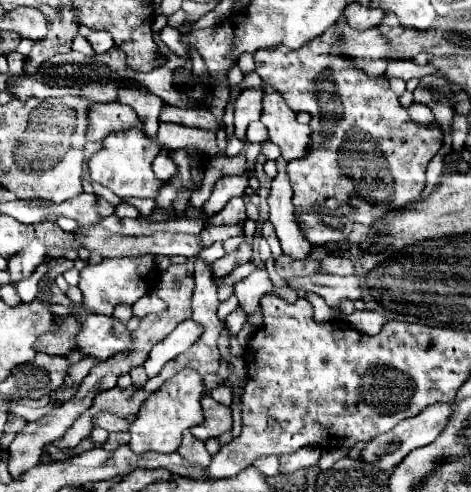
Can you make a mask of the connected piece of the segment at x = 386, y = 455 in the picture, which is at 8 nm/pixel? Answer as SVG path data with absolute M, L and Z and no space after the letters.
M439 404L439 406L425 408L425 410L423 410L421 414L417 414L415 418L407 418L407 420L403 420L399 426L395 426L393 430L385 432L385 434L381 434L381 436L375 436L371 442L367 442L365 448L361 450L361 460L367 462L373 470L391 472L411 450L431 444L431 442L443 432L449 416L451 416L451 406L449 406L449 404Z

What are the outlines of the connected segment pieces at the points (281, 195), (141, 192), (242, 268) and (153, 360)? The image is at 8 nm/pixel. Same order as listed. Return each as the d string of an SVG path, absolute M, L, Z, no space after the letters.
M283 158L277 160L279 174L271 182L271 192L269 192L269 220L275 226L277 238L281 242L283 254L287 254L293 260L305 260L313 248L311 242L303 238L299 232L297 220L295 220L295 208L293 208L293 190L287 180L285 172L287 162Z
M129 128L123 132L113 132L103 140L103 148L87 162L89 176L93 182L99 182L113 190L121 200L125 198L151 198L155 200L159 194L159 188L169 180L159 180L153 170L151 162L159 152L159 144L151 142L143 130Z
M249 261L245 264L241 264L229 276L225 277L223 280L220 280L216 284L218 287L233 286L235 283L244 279L252 271L258 268L259 266L252 261Z
M185 320L181 322L165 339L155 344L155 348L151 350L147 362L145 362L145 370L149 378L155 378L161 368L165 366L165 362L173 360L175 356L187 352L203 334L201 332L203 326L199 326L195 320Z

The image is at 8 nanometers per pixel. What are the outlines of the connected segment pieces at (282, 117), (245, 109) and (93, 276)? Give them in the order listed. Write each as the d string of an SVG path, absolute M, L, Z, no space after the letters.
M267 90L263 98L261 122L269 130L269 140L281 148L281 156L291 162L307 154L311 142L311 126L299 124L295 112L283 104L277 92Z
M247 88L235 102L235 136L243 140L247 124L259 118L259 88Z
M153 256L111 258L111 260L103 260L97 266L85 266L81 270L81 280L79 280L79 290L83 292L83 306L97 314L111 316L117 304L131 306L141 296L145 296L155 286L155 276L157 276L157 268Z

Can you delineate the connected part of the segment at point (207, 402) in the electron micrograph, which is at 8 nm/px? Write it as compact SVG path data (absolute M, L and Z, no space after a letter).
M209 394L203 396L203 410L205 410L205 422L191 428L191 432L195 434L195 438L199 440L209 440L209 438L217 438L223 432L231 430L233 424L233 416L231 416L231 408L223 406L219 402L215 402Z

